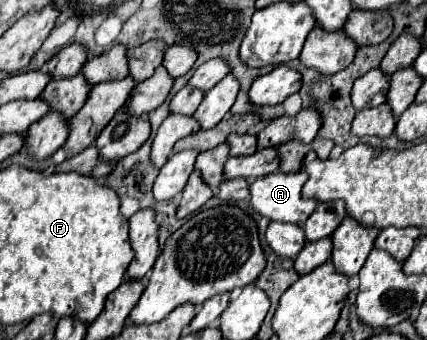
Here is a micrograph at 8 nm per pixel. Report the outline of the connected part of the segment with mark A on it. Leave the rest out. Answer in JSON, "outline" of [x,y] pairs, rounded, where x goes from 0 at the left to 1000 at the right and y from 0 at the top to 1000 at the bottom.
{"outline":[[[719,503],[630,509],[583,544],[588,603],[635,650],[710,662],[738,621],[738,585],[710,585],[705,550],[719,532]]]}

